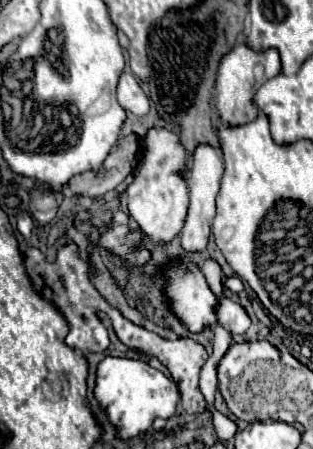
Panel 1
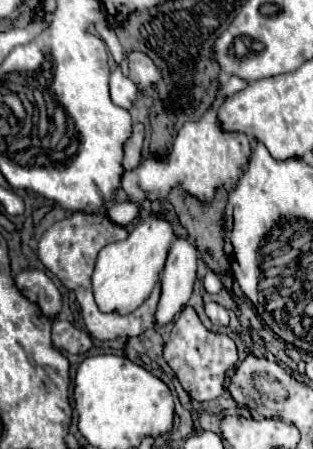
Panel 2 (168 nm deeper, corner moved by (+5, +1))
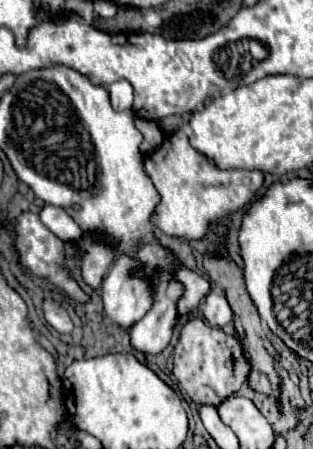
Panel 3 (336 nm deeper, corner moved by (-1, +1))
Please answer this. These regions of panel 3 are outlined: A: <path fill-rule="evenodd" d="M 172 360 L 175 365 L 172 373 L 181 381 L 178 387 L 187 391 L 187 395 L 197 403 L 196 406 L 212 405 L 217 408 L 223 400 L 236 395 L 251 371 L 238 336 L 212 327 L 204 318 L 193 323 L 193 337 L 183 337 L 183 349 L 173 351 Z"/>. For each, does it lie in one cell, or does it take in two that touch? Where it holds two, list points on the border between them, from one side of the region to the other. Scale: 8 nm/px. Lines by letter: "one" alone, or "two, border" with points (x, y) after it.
A: one

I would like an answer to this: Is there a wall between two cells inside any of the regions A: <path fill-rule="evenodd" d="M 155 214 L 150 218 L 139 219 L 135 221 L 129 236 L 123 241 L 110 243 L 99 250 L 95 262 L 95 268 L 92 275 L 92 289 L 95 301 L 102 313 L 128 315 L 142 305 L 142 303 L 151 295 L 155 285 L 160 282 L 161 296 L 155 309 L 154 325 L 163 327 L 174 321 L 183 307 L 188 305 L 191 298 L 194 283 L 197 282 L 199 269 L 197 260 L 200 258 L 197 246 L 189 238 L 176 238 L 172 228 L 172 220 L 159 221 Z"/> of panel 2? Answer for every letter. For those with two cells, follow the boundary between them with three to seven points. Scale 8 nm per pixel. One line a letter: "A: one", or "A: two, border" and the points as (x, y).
A: two, border (175, 237), (168, 249), (159, 276), (160, 281)

